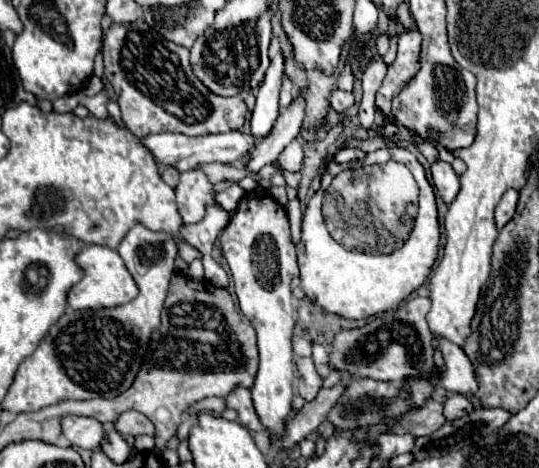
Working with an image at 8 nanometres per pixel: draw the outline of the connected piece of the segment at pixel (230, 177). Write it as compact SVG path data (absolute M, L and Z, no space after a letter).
M207 163L207 165L201 165L199 169L205 169L207 177L213 183L219 183L219 181L233 181L233 183L237 183L243 177L252 177L259 182L261 178L259 174L245 173L243 163L239 163L237 167L235 165L221 165L221 163Z

